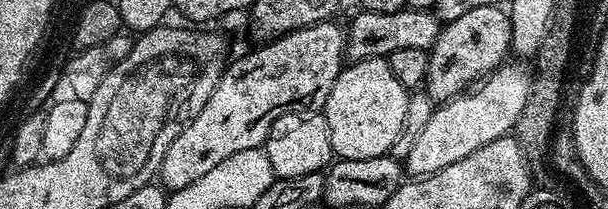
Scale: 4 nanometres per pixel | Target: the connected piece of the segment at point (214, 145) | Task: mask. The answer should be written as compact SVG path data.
M333 23L312 24L310 28L289 32L286 36L262 43L257 46L261 48L239 57L234 64L232 61L221 73L221 81L215 86L211 98L207 98L203 110L199 110L197 117L185 126L165 151L159 169L160 183L169 192L178 192L183 186L191 186L195 178L203 178L203 174L219 166L223 158L231 158L231 154L239 154L239 150L262 147L269 136L271 126L280 116L286 116L289 112L320 109L331 94L331 86L335 86L347 56L346 33L342 25L340 28Z

